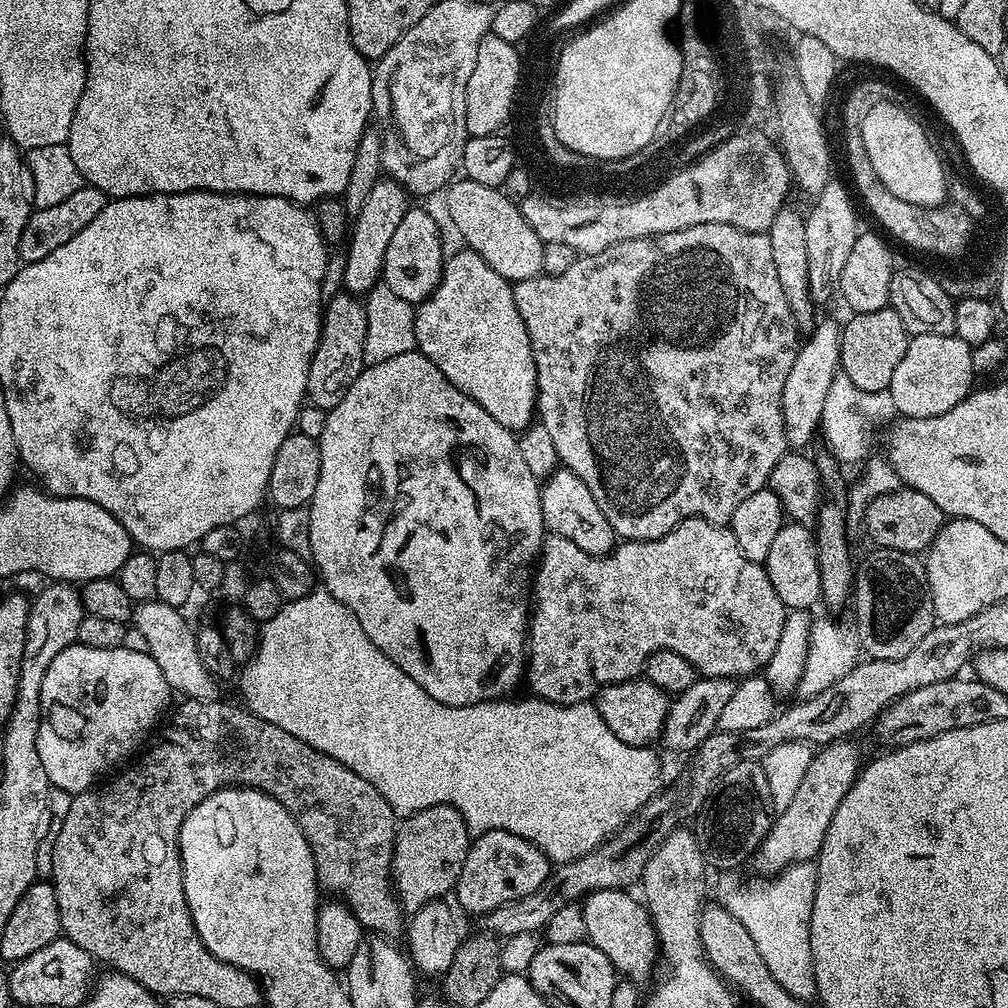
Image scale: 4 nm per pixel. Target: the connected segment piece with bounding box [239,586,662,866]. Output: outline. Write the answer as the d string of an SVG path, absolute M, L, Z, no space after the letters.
M323 586L313 588L310 594L306 594L306 598L287 601L278 610L278 614L274 614L274 618L263 621L260 640L256 644L256 655L243 665L239 676L240 692L244 695L243 703L248 711L266 722L274 722L274 726L282 726L286 734L302 738L302 742L306 742L314 750L332 756L350 770L354 770L354 774L366 778L366 782L370 782L370 786L374 786L374 790L378 790L378 794L382 794L382 798L390 802L397 817L413 816L415 812L421 812L430 806L453 804L458 814L462 814L469 833L506 830L510 834L518 834L518 838L526 838L534 846L538 846L538 850L545 852L556 866L569 864L572 860L596 851L605 840L620 831L621 825L627 823L635 812L662 788L660 760L652 753L653 749L635 748L622 742L622 738L618 738L618 734L614 734L614 730L610 730L610 726L602 722L595 703L552 704L548 700L527 698L528 700L522 701L521 704L515 704L512 698L501 698L483 700L466 706L446 706L430 698L430 694L426 694L426 690L422 690L422 686L418 686L418 682L414 682L410 674L394 666L394 662L390 662L390 658L386 658L386 654L382 654L382 650L378 650L378 646L370 642L370 638L366 638L366 630L362 630L358 618L354 618L354 610L338 602L338 598L334 598L334 594L330 594Z

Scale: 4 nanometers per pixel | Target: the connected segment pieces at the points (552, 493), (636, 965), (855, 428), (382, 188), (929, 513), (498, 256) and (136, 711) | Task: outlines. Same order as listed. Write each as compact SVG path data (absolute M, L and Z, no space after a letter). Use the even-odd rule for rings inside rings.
M557 467L556 471L543 481L540 490L544 527L551 535L570 538L578 550L586 550L591 556L607 556L618 543L616 531L610 526L606 514L594 502L594 494L586 487L586 482L578 478L569 468Z
M628 890L589 892L582 900L582 905L584 904L582 931L587 943L592 944L598 950L602 950L602 954L606 954L606 958L610 958L610 962L615 966L621 977L628 977L629 980L640 986L644 984L643 980L650 979L649 981L651 981L653 979L652 963L658 960L658 941L656 939L656 928L652 924L652 915L649 914L647 907L639 899L636 901L631 894L632 892Z
M837 374L834 382L830 382L830 390L826 390L826 403L822 406L818 432L822 438L824 435L823 447L831 452L841 465L848 466L858 463L860 459L863 461L869 455L867 452L871 450L872 439L876 436L875 428L879 424L887 425L896 415L894 398L889 392L858 390L858 386L850 382L850 378Z
M381 178L370 190L366 202L362 202L362 210L350 224L350 239L346 244L348 252L346 251L344 256L343 291L367 294L376 284L381 283L386 250L391 248L397 239L405 223L404 215L408 212L408 196L404 193L404 186L401 181ZM396 231L398 231L397 236Z
M901 486L894 492L873 496L863 509L864 524L872 535L872 544L878 548L923 553L932 545L938 530L946 522L944 512L918 490Z
M460 178L457 184L446 188L446 195L450 218L458 226L465 245L480 255L491 268L498 270L502 278L515 282L541 275L545 243L538 238L530 222L526 222L519 203L509 198L507 192L482 186L482 182Z
M79 642L62 650L62 654L58 654L58 658L54 658L54 662L50 664L50 670L46 670L46 679L42 682L42 718L38 726L38 755L42 758L42 767L46 769L49 785L53 789L71 794L87 792L99 781L96 780L99 776L106 775L111 768L119 769L125 763L123 760L143 742L144 732L150 731L155 726L156 719L163 714L164 707L168 704L168 696L170 697L170 689L166 678L162 678L162 670L158 670L158 662L154 662L154 658L147 652L130 650L123 646L110 650L98 650L98 646L86 646Z

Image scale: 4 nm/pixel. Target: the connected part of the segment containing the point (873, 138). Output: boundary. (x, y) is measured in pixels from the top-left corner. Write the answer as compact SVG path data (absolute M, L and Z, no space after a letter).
M891 99L881 100L862 122L862 142L866 142L874 174L882 178L882 186L897 198L914 202L914 206L939 208L948 196L949 177L944 176L944 164L923 126L906 109L892 103Z

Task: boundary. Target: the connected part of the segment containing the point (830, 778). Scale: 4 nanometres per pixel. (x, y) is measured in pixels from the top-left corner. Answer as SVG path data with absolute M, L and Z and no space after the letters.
M848 738L836 740L823 745L813 755L806 774L802 774L802 782L798 782L798 790L794 790L794 798L790 798L790 806L779 809L768 837L756 849L754 864L764 871L761 873L783 872L792 864L806 864L819 856L826 830L830 830L830 818L834 818L834 810L838 810L842 798L846 798L862 764L860 752L852 742Z

